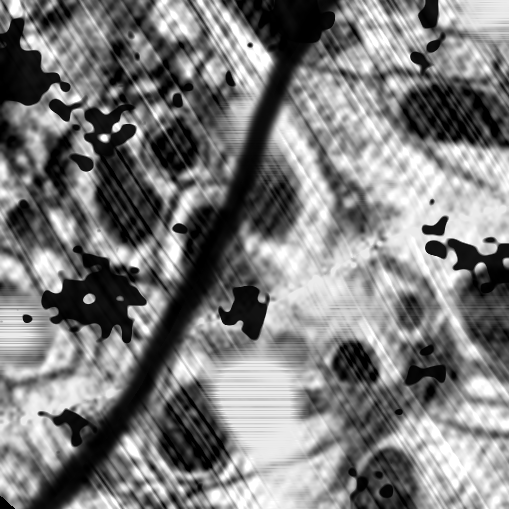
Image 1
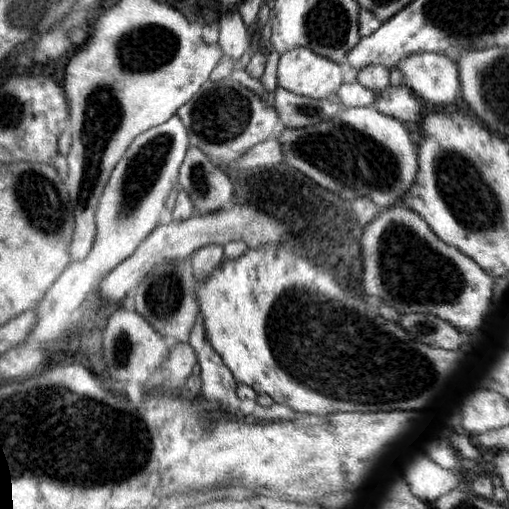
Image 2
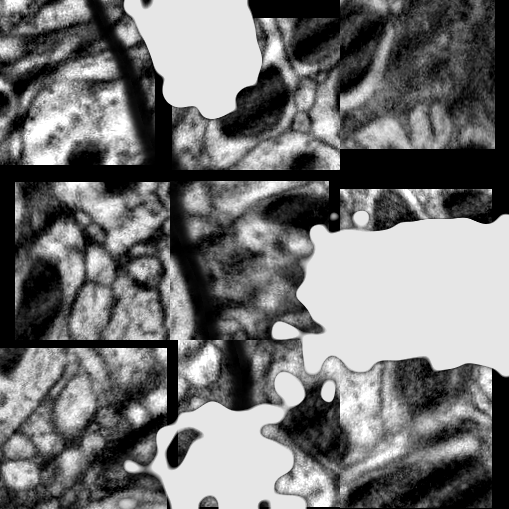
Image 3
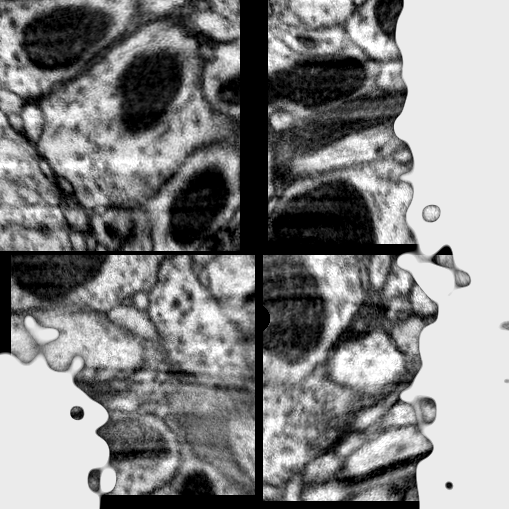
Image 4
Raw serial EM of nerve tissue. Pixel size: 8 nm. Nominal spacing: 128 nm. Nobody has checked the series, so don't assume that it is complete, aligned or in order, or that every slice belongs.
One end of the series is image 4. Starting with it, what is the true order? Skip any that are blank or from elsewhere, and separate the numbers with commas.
4, 2, 1, 3

